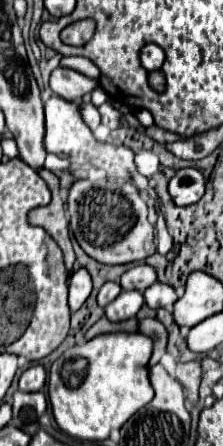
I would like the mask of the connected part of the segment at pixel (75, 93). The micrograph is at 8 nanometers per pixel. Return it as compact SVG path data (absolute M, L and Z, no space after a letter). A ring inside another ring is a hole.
M58 66L50 76L50 88L54 90L54 94L72 102L80 100L86 92L92 92L96 86L98 80L92 80L76 70L62 68L62 66Z

